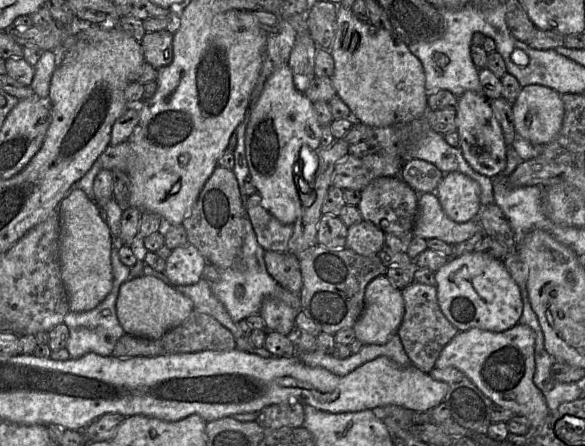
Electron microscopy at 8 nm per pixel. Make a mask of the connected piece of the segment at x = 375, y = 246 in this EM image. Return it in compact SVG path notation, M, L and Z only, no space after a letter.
M362 220L348 227L346 247L355 253L370 256L378 254L385 245L385 233L373 223Z

